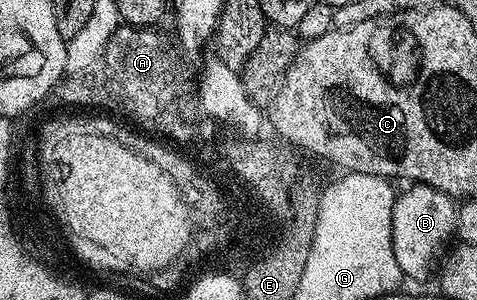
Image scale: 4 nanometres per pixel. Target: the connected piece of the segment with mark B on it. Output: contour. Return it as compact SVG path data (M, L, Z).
M413 184L406 188L409 189L402 196L400 193L393 202L391 242L395 262L399 262L399 270L406 281L425 280L432 272L434 275L438 271L443 253L450 247L449 239L454 239L458 205L454 197L426 184Z

